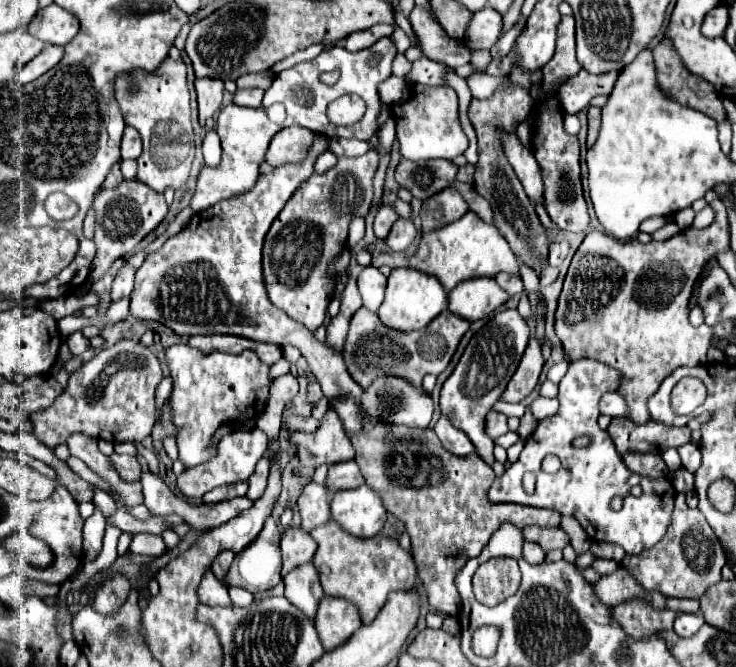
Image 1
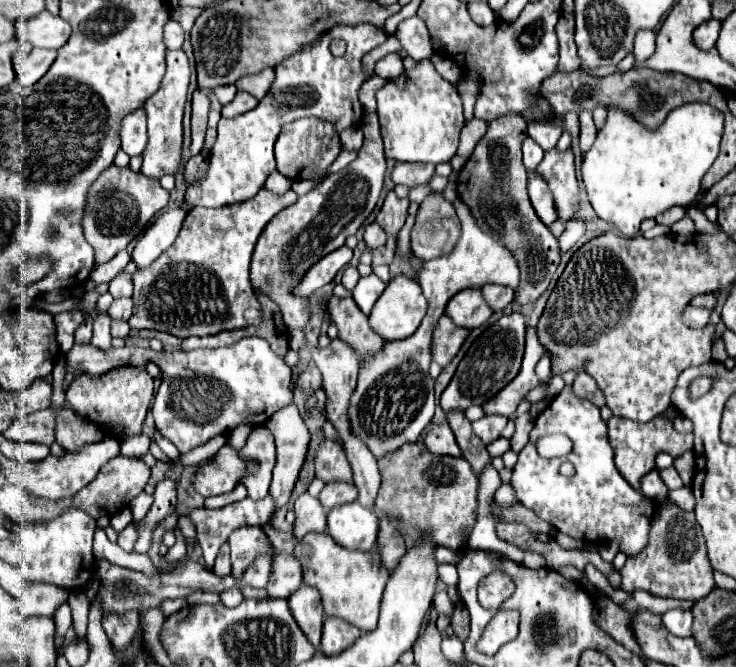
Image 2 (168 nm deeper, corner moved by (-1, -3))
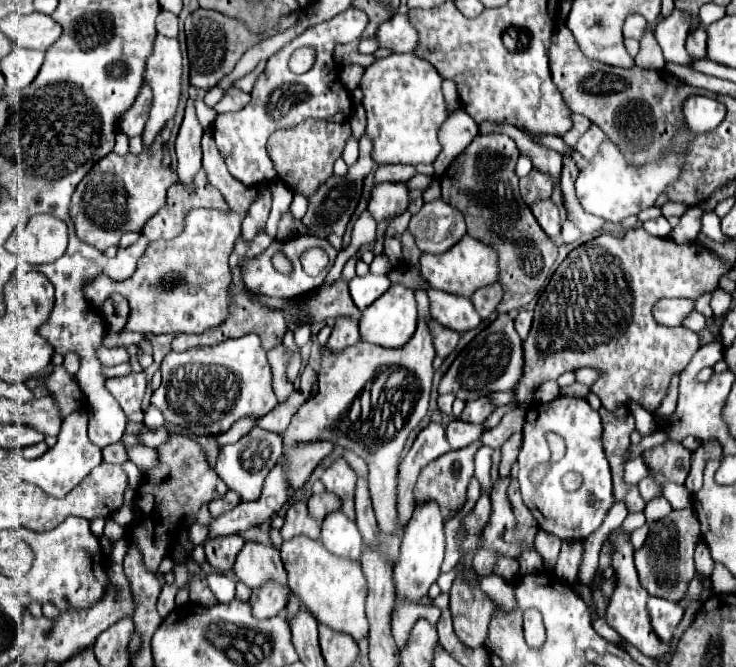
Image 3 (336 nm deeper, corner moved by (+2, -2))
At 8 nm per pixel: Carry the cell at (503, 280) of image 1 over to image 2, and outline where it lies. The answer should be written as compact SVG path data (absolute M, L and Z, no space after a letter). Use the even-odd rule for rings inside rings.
M486 284L486 286L482 288L482 296L484 296L486 304L488 304L494 312L498 312L498 310L502 310L504 306L508 306L508 304L512 302L512 298L514 298L514 290L508 288L508 286Z

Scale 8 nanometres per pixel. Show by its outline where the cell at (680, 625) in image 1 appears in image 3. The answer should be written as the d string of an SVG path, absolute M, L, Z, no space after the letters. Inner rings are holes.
M651 597L647 601L647 609L649 609L653 631L657 633L657 637L661 637L663 641L671 641L677 625L683 621L683 609L679 607L679 603Z

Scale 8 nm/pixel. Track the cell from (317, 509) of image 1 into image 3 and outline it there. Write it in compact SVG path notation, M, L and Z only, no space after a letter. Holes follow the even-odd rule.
M295 501L285 515L285 525L281 527L281 537L293 539L297 535L307 535L311 539L319 539L321 533L321 523L317 519L313 519L307 511L307 503L305 501Z

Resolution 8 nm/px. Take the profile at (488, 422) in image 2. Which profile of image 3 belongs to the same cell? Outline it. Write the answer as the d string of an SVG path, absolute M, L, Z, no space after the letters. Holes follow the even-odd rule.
M451 421L447 425L447 441L451 443L453 449L463 449L471 443L475 443L477 439L481 439L481 435L487 431L487 427L483 423L475 425L475 423L467 423L467 421Z

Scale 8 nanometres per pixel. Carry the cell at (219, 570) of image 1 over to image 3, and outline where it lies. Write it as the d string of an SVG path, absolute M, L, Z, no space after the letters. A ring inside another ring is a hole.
M227 535L225 539L213 539L213 543L205 543L205 557L209 565L219 571L227 573L233 567L233 559L237 557L237 551L241 551L245 539L241 535Z

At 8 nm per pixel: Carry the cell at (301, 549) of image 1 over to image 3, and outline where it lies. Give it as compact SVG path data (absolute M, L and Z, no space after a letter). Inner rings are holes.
M267 581L257 591L253 589L253 595L249 599L249 603L253 607L253 615L257 615L257 619L267 619L267 617L279 615L289 603L289 591L291 591L289 587L275 583L275 581Z

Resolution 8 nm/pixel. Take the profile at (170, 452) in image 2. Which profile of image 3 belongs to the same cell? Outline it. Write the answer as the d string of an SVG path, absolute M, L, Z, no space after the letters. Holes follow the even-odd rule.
M149 407L147 413L145 413L145 427L151 429L151 431L157 431L159 427L163 427L165 421L163 421L163 415L159 411L155 411L155 407Z

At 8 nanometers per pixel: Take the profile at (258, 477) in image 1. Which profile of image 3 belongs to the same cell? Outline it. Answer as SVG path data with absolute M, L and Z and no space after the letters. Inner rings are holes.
M255 427L255 429L251 429L251 433L241 437L237 443L221 447L217 465L215 465L215 473L227 483L229 489L237 491L243 501L255 501L261 495L265 475L275 467L277 459L283 453L281 447L283 447L283 443L281 443L279 433L271 433L271 431L263 431L263 429Z

